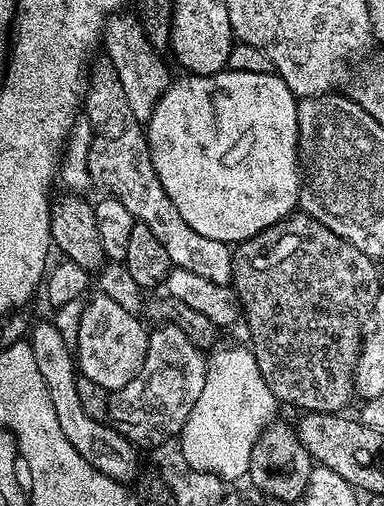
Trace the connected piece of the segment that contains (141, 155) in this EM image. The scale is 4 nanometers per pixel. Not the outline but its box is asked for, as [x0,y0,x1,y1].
[85,60,233,286]

